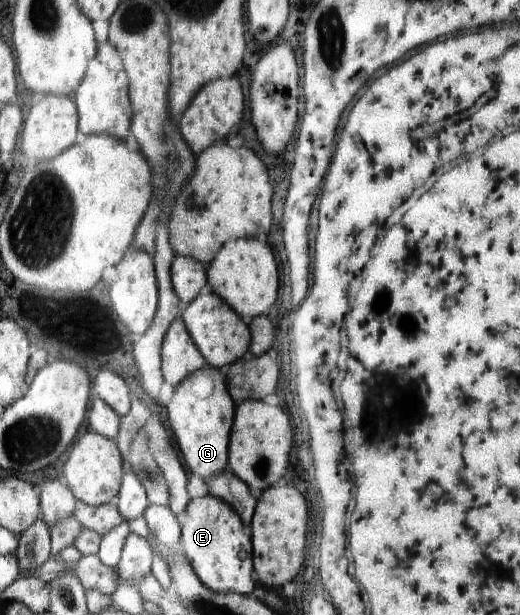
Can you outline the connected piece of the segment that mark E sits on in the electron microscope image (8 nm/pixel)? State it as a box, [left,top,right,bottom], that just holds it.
[181,495,256,596]

